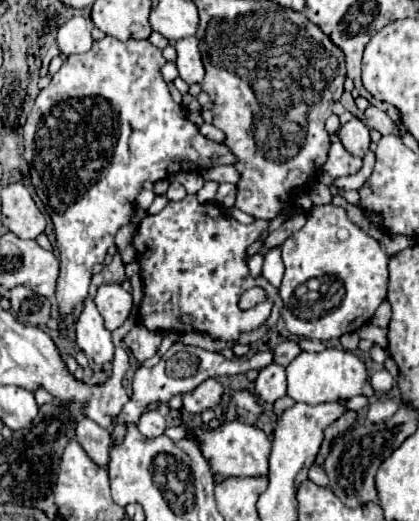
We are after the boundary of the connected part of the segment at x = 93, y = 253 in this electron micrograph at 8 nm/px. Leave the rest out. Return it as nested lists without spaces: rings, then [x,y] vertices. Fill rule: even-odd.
[[[105,36],[103,40],[93,42],[89,52],[67,56],[51,84],[39,92],[25,122],[25,160],[31,166],[31,182],[55,226],[55,246],[61,262],[55,292],[61,336],[67,336],[71,330],[67,316],[89,296],[93,266],[103,262],[107,248],[115,244],[117,228],[129,222],[141,184],[145,180],[163,180],[177,174],[187,158],[189,168],[197,166],[201,170],[215,164],[235,162],[227,146],[203,138],[197,126],[187,120],[185,110],[173,102],[159,72],[163,64],[161,50],[149,40],[129,38],[127,42],[121,42],[113,36]]]

